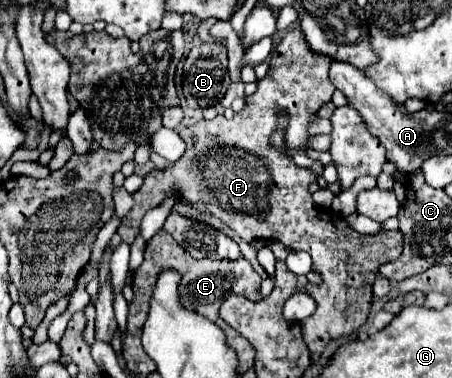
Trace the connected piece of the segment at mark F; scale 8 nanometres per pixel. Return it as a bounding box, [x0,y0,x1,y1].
[117,25,403,359]

